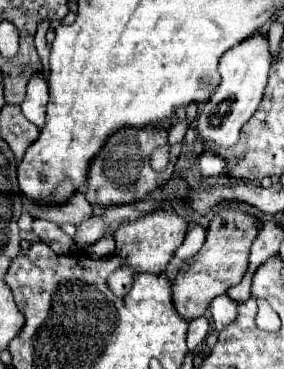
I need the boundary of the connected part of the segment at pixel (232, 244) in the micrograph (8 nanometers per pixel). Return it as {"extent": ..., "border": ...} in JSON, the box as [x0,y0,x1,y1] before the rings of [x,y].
{"extent":[172,208,258,320],"border":[[[222,208],[214,218],[210,220],[206,228],[206,242],[200,248],[200,252],[192,258],[188,258],[182,268],[178,270],[174,284],[172,284],[172,302],[178,314],[182,314],[184,320],[194,320],[206,314],[210,302],[226,294],[226,290],[242,280],[242,274],[246,274],[246,262],[248,262],[248,250],[250,242],[256,238],[258,226],[254,216],[242,212],[240,208]]]}

